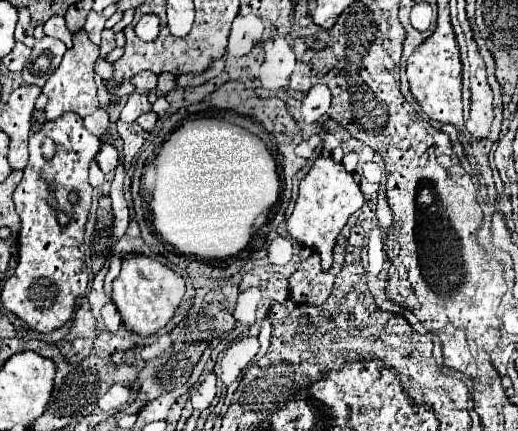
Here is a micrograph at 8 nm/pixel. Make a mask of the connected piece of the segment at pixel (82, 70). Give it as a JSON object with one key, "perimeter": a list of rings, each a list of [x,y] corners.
{"perimeter":[[[81,30],[73,36],[73,48],[69,48],[59,64],[59,68],[49,76],[47,84],[43,86],[43,94],[49,98],[45,106],[45,118],[55,120],[65,112],[75,112],[79,116],[87,116],[99,108],[97,100],[97,84],[95,84],[95,62],[99,60],[99,48],[87,40],[87,34]]]}

